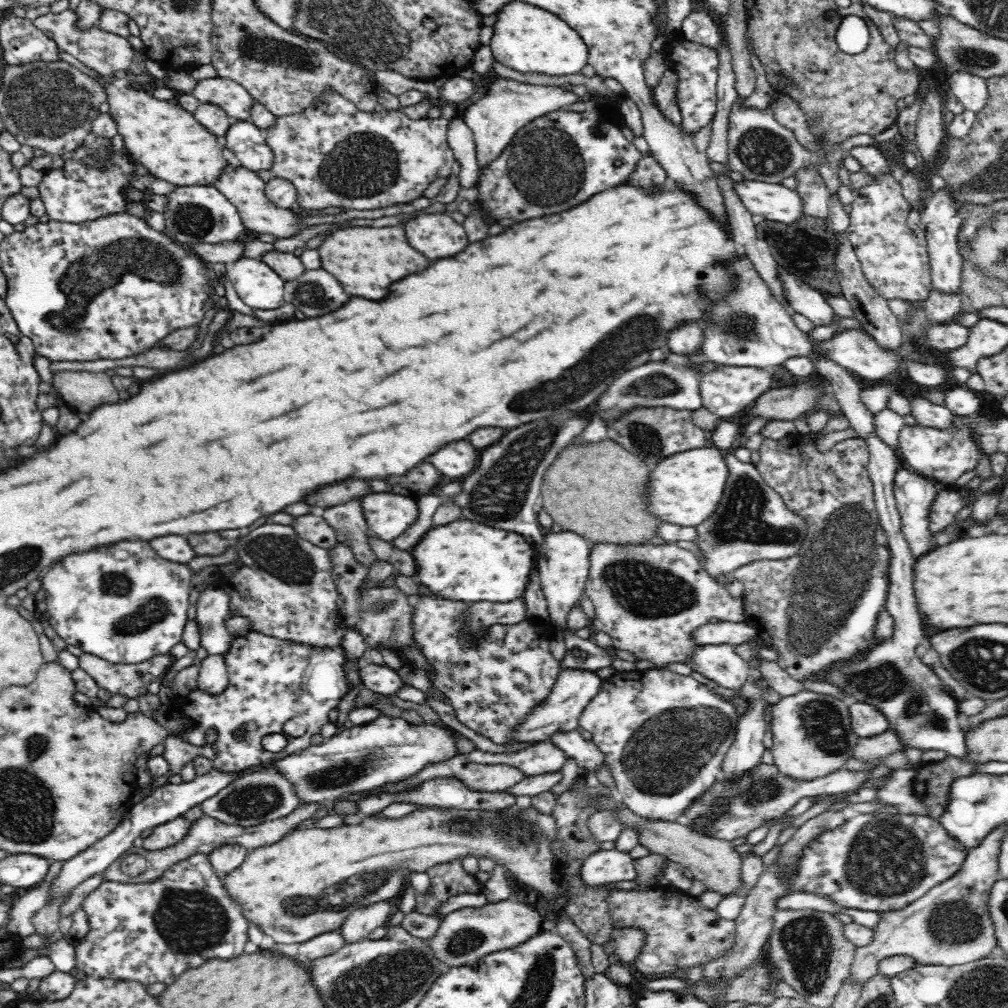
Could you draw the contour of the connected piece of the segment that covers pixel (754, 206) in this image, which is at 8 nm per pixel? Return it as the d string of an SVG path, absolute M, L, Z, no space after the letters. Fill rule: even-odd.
M740 180L732 182L734 193L751 215L790 224L802 216L802 199L784 185Z

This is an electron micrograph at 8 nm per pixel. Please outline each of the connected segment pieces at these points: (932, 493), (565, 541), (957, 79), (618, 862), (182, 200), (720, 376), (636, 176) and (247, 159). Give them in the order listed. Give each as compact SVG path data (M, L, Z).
M902 465L896 471L894 496L902 521L902 532L910 545L913 558L916 559L936 547L936 539L928 529L928 512L940 489L932 480L918 474L907 465Z
M572 531L545 532L544 546L540 560L540 584L547 600L547 609L552 625L556 629L566 627L568 610L578 602L583 594L586 580L590 571L590 552L592 543L578 533Z
M953 72L949 78L950 93L963 104L965 110L980 112L989 99L983 78L965 72Z
M614 849L594 852L580 866L580 881L584 887L597 887L636 878L637 870L630 855Z
M214 185L174 187L164 195L167 202L164 206L164 232L176 243L186 247L196 243L220 244L238 240L244 234L244 223L237 208Z
M722 366L699 378L699 393L704 408L719 416L722 420L737 418L744 413L760 394L772 388L772 372L752 366Z
M647 154L636 162L636 168L632 168L632 172L628 174L623 184L656 192L669 183L666 171L660 163L656 162L651 154Z
M236 120L228 128L225 138L225 148L233 152L244 168L256 173L272 166L274 153L266 143L262 129L251 121Z

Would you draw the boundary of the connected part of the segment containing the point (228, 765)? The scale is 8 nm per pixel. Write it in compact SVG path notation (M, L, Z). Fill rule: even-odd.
M249 631L244 636L232 639L231 647L224 655L229 674L228 686L220 694L203 694L200 688L192 690L188 696L171 695L165 701L171 710L178 715L190 718L193 724L184 730L178 730L176 737L184 743L202 747L206 744L208 730L216 730L218 738L213 744L215 758L212 760L213 769L223 774L236 774L245 772L264 763L286 758L308 748L310 738L314 734L320 734L324 724L328 724L327 713L338 706L340 698L348 692L348 679L344 675L344 649L340 646L335 649L314 649L306 644L298 644L288 640L280 640L260 632ZM298 718L298 722L304 722L308 726L308 732L302 738L287 738L286 747L280 752L270 752L264 749L262 738L268 734L284 734L284 722Z

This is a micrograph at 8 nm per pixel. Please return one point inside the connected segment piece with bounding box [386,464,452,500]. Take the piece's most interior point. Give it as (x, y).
(421, 481)

